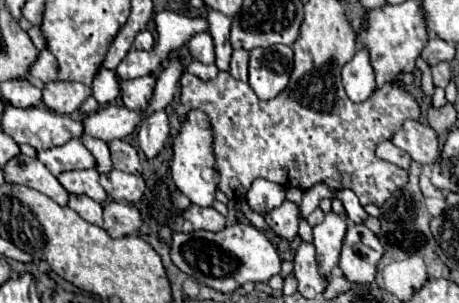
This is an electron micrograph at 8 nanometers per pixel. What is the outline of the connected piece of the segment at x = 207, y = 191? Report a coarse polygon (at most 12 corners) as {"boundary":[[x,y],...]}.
{"boundary":[[186,114],[172,142],[174,184],[198,206],[218,188],[208,116]]}

